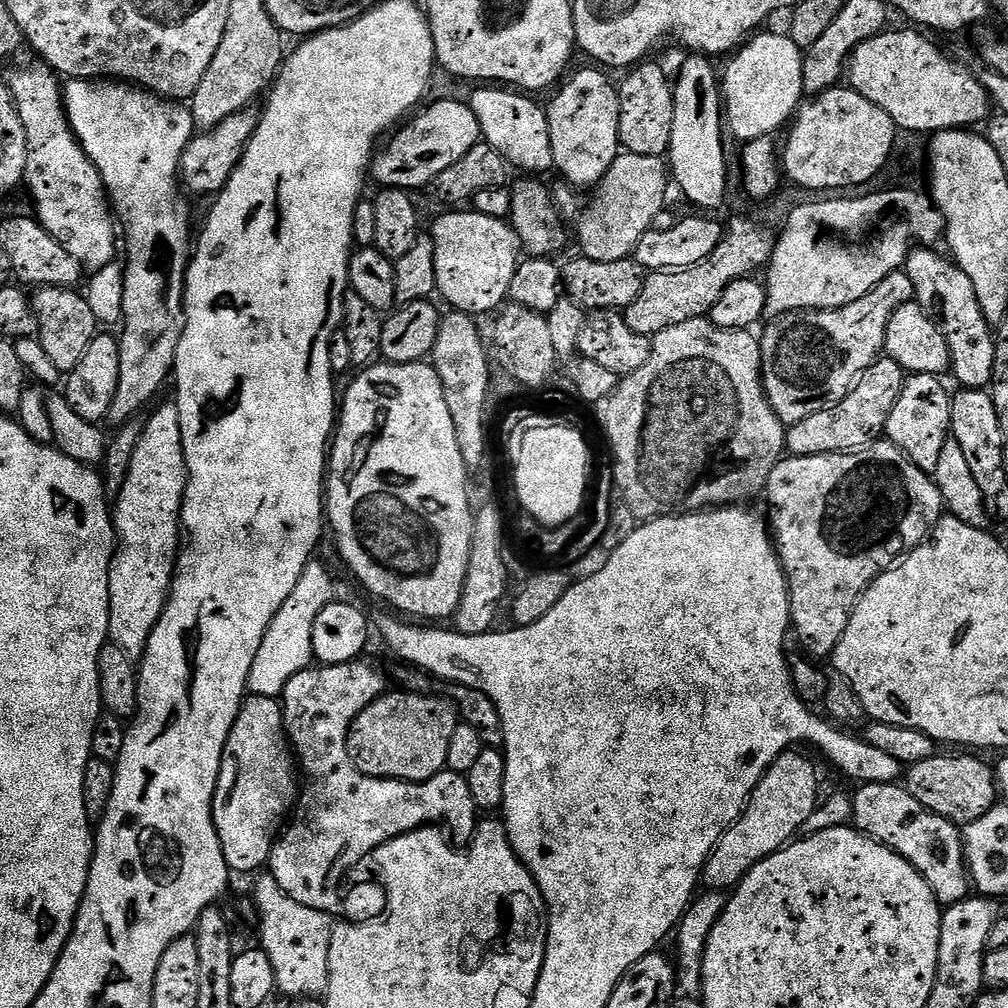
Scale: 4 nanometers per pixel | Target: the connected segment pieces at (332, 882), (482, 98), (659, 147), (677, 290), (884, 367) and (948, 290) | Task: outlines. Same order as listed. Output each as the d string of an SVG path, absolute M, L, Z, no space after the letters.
M360 663L309 666L294 674L282 693L284 728L302 773L302 787L290 823L281 831L270 852L268 872L290 898L308 908L331 914L337 913L340 906L340 888L348 870L367 855L373 855L378 846L416 828L441 824L449 841L462 848L471 843L478 823L478 809L463 773L445 770L421 783L410 783L400 779L379 780L362 774L354 766L348 753L348 731L356 715L386 691L383 674L372 664Z
M482 86L468 103L478 120L481 137L485 143L498 150L513 169L524 170L526 174L549 172L555 167L553 146L550 144L550 130L547 111L523 93L498 86Z
M641 62L634 70L627 73L624 81L619 81L620 117L618 130L623 151L638 155L654 155L667 157L669 155L670 134L673 133L674 98L673 81L668 80L664 68L660 64Z
M744 216L730 221L728 228L726 224L723 229L720 245L702 263L693 268L681 268L679 272L654 272L645 279L638 298L634 298L629 308L623 309L626 326L630 326L634 334L651 338L670 326L678 326L678 322L707 317L732 280L751 277L767 265L772 259L773 247L774 232L763 228L758 221L747 220Z
M887 358L875 360L864 375L852 385L852 391L840 404L810 414L802 422L791 425L784 437L789 456L817 456L835 452L859 452L885 435L888 419L904 389L906 373L898 362Z
M916 246L909 251L903 271L914 282L914 300L940 325L946 338L946 346L952 359L951 375L956 375L960 388L987 389L992 382L996 361L996 338L993 325L986 322L982 306L978 306L978 294L974 294L974 282L951 259L928 260L933 249Z

